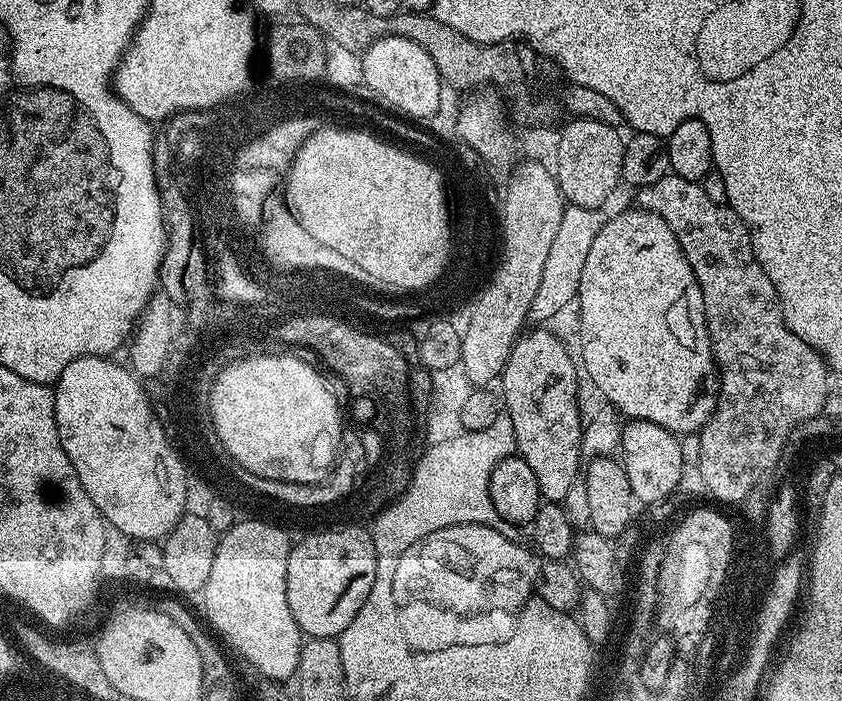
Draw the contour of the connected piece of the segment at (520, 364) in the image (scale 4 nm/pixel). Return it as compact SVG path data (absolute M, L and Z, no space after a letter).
M536 326L525 331L516 341L502 371L502 382L508 387L508 403L514 415L514 434L516 435L516 452L534 470L538 478L538 490L541 497L548 502L563 502L570 486L578 481L582 472L581 431L582 404L577 397L576 369L577 361L572 356L567 343L556 344L551 338L551 331L544 326Z

